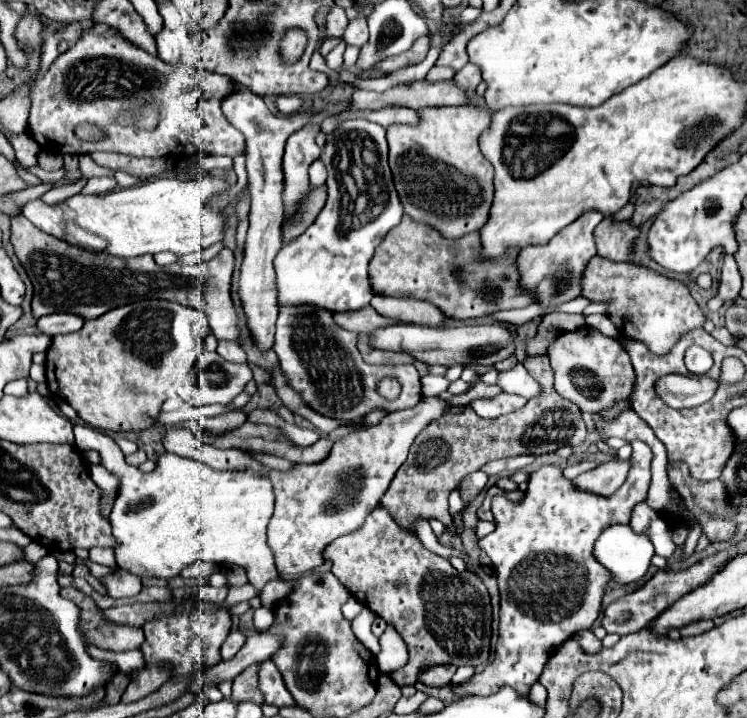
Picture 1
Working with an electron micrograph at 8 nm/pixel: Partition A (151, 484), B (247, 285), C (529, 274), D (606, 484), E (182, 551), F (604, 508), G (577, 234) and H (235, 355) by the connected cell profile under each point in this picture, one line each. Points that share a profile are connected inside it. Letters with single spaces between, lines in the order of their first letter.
A E
B
C G
D
F
H

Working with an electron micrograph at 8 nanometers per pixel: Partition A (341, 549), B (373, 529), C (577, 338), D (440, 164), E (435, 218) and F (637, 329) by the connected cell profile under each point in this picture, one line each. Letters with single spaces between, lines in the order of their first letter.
A B
C
D E
F

